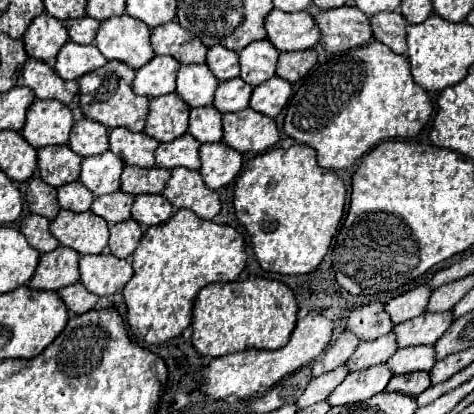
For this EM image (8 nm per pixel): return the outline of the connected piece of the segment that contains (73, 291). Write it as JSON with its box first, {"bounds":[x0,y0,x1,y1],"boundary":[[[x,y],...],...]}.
{"bounds":[58,282,98,314],"boundary":[[[76,282],[76,284],[70,284],[66,288],[60,288],[58,294],[60,294],[62,302],[66,304],[66,308],[70,312],[74,312],[74,314],[84,314],[84,312],[92,310],[94,304],[98,302],[98,296],[88,292],[82,282]]]}

